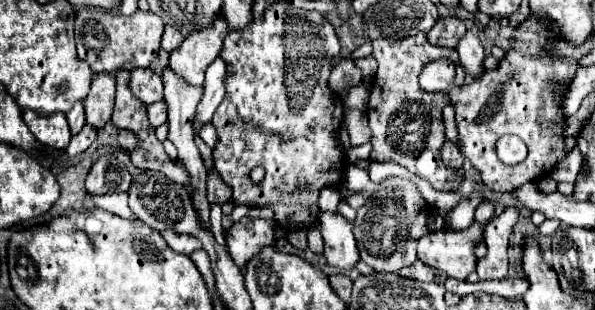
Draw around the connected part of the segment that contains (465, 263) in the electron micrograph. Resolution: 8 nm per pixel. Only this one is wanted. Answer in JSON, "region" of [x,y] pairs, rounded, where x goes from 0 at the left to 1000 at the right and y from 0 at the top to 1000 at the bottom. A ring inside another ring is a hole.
{"region":[[[803,719],[780,745],[743,739],[719,752],[703,771],[703,835],[760,900],[783,900],[800,868],[797,797],[807,765],[810,739]]]}

